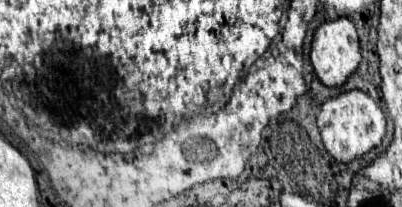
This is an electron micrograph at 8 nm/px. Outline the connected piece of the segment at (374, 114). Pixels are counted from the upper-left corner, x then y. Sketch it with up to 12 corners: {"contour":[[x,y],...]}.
{"contour":[[352,90],[322,104],[328,154],[348,164],[382,144],[386,118]]}

